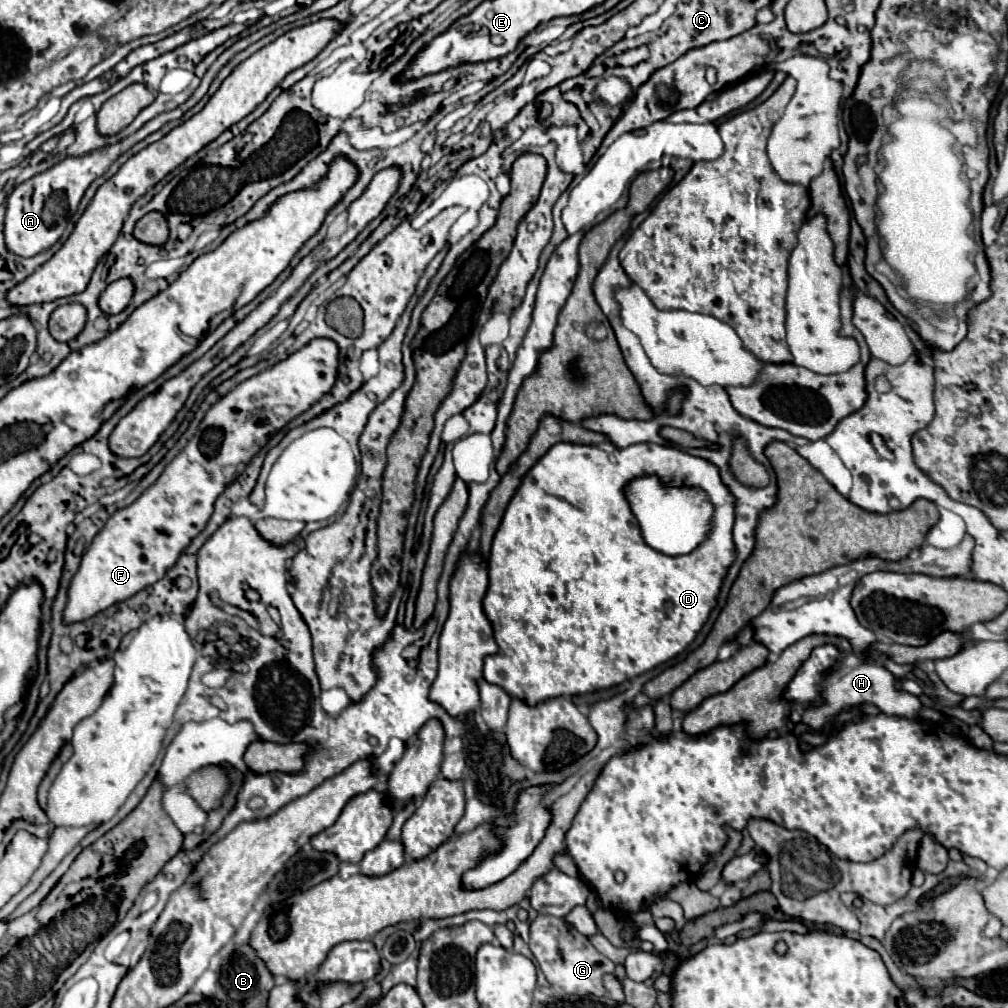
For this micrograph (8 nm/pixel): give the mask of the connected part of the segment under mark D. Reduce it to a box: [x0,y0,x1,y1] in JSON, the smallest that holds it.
[483,442,737,704]

